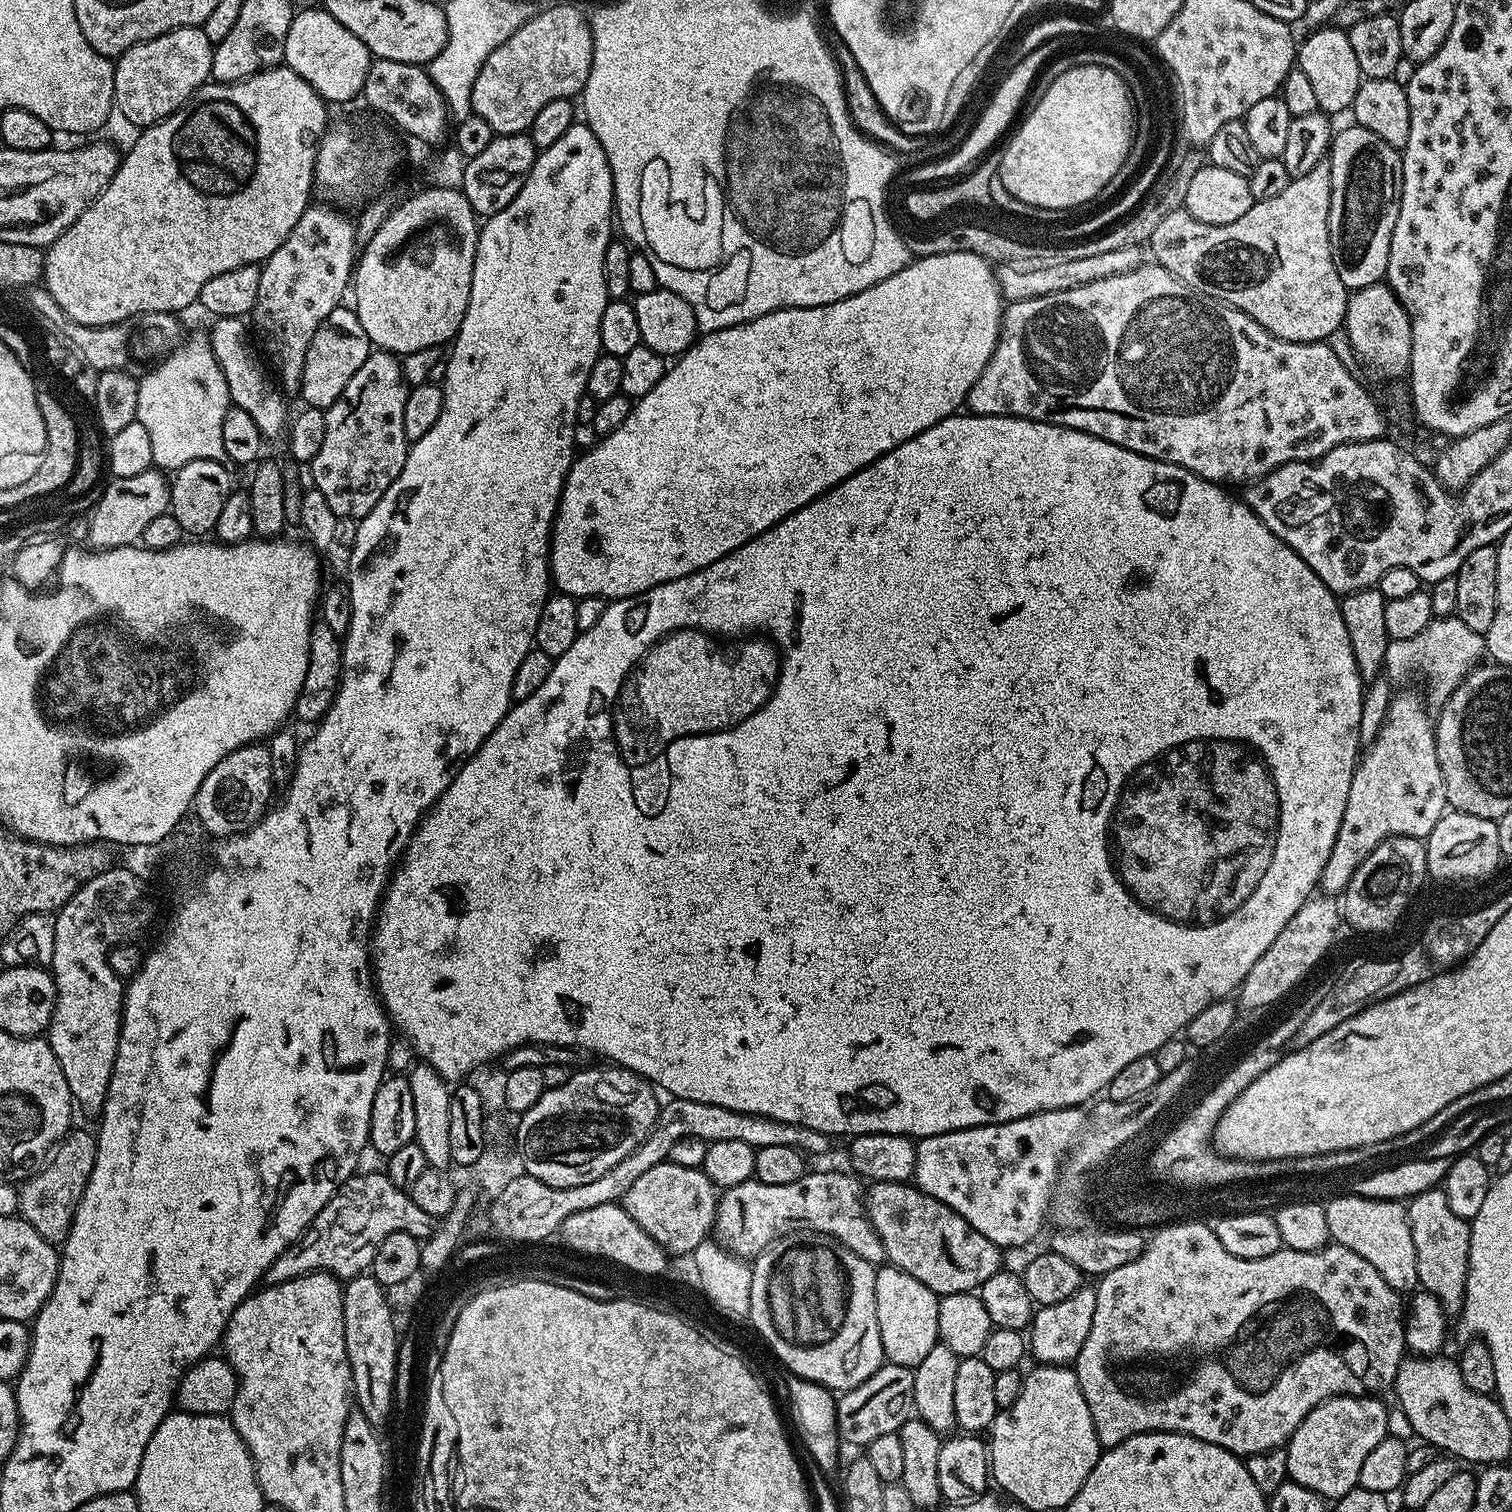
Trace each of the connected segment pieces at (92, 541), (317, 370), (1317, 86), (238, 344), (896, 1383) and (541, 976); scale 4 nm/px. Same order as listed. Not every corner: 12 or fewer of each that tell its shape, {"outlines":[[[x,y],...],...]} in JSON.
{"outlines":[[[149,470],[103,485],[96,550],[135,545],[169,511],[170,480]],[[351,307],[318,326],[299,395],[327,410],[373,344]],[[1345,29],[1298,45],[1318,109],[1347,113],[1362,77]],[[217,317],[208,337],[231,405],[267,441],[290,422],[283,391],[245,321]],[[885,1362],[837,1399],[845,1445],[899,1432],[915,1406],[913,1369]],[[948,416],[611,601],[370,937],[839,1138],[1084,1106],[1362,752],[1243,499]]]}

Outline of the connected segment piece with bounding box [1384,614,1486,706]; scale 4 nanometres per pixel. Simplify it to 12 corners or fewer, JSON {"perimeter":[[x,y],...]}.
{"perimeter":[[1455,614],[1393,640],[1386,676],[1421,672],[1443,706],[1485,659],[1486,640]]}

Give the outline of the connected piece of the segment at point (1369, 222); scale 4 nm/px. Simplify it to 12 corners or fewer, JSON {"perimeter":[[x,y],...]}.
{"perimeter":[[1358,123],[1330,145],[1330,250],[1350,290],[1388,275],[1402,156]]}

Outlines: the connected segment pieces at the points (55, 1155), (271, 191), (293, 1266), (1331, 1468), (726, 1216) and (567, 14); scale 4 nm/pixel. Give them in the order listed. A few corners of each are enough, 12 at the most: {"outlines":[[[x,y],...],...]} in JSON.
{"outlines":[[[69,1131],[18,1188],[19,1215],[62,1242],[94,1170],[95,1135]],[[287,66],[139,133],[44,253],[74,322],[180,314],[314,196]],[[383,1172],[353,1174],[268,1267],[367,1273],[390,1234],[427,1238],[437,1217]],[[1372,1394],[1331,1396],[1286,1445],[1291,1483],[1335,1502],[1387,1430]],[[851,1171],[719,1193],[714,1236],[755,1258],[820,1232],[873,1266],[888,1259]],[[581,9],[527,21],[478,70],[472,111],[527,133],[592,65]]]}

